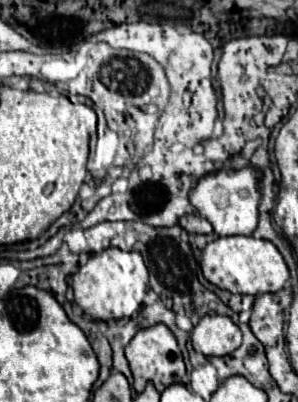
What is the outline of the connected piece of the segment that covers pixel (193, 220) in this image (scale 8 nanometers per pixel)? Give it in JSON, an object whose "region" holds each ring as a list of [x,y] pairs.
{"region":[[[186,214],[180,218],[180,226],[186,230],[186,232],[192,232],[192,234],[212,234],[212,224],[198,216],[198,214]]]}

